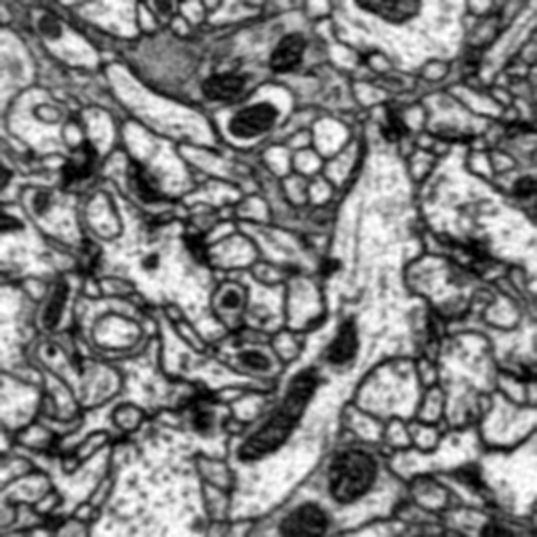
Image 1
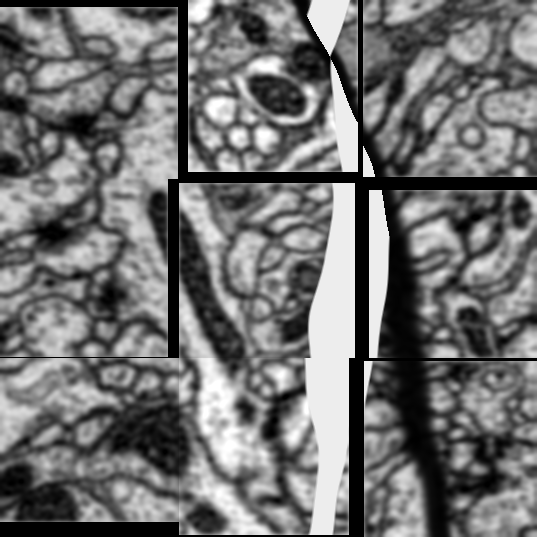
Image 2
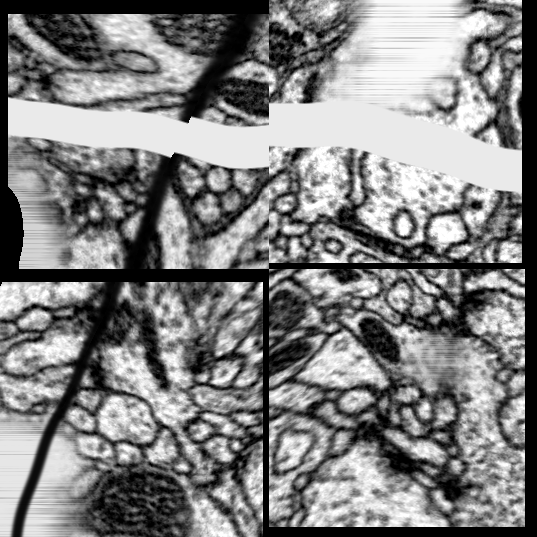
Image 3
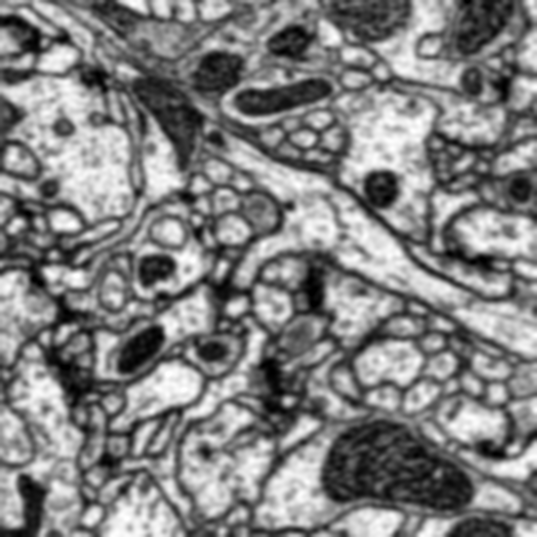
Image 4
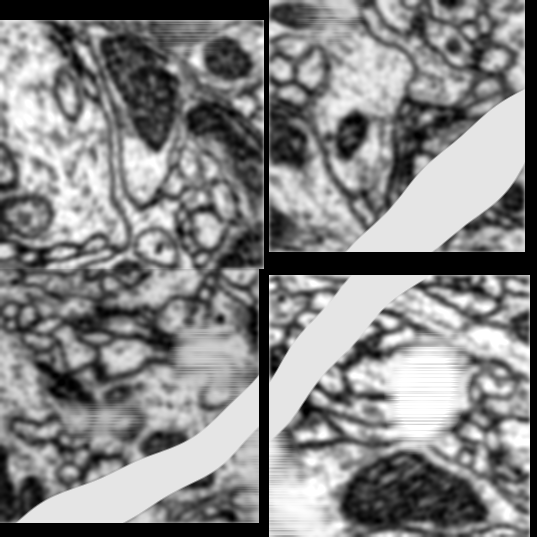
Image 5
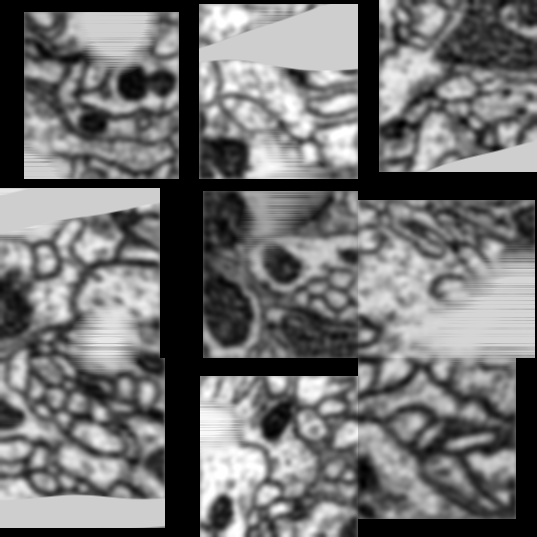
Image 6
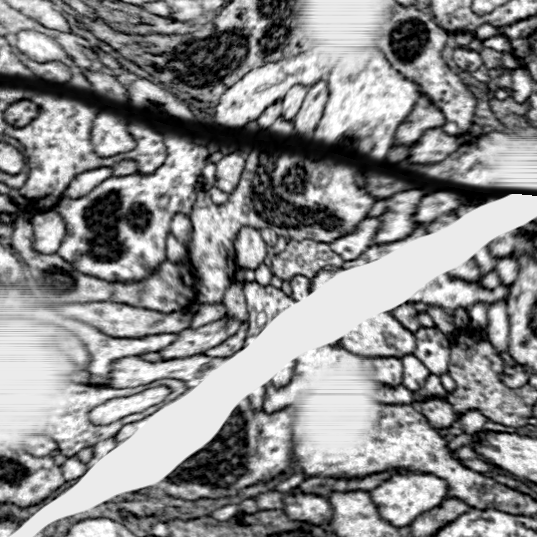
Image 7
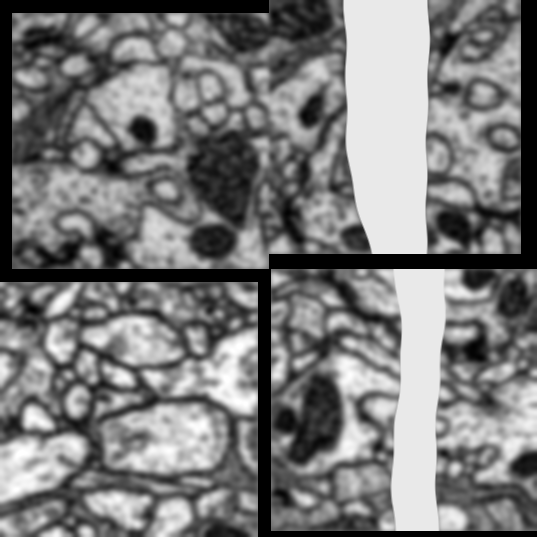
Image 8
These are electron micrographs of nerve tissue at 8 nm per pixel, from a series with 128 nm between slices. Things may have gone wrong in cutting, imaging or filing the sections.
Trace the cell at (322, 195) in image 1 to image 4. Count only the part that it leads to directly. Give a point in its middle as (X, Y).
(317, 156)

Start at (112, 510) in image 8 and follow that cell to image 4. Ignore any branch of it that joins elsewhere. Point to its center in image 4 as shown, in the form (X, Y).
(374, 525)

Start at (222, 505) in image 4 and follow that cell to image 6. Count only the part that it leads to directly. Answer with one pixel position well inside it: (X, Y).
(8, 305)

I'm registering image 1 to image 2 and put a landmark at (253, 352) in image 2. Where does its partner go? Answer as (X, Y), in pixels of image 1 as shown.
(290, 371)

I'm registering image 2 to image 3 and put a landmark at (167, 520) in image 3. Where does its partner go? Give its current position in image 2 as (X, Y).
(174, 447)

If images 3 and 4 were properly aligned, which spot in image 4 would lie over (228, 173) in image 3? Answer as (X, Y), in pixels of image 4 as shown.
(294, 139)

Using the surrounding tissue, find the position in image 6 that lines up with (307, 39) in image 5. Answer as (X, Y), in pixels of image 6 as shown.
(356, 277)

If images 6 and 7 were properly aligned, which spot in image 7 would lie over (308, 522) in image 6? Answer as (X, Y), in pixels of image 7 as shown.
(482, 155)

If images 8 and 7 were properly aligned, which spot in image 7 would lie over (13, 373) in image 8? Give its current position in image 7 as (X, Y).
(480, 375)

